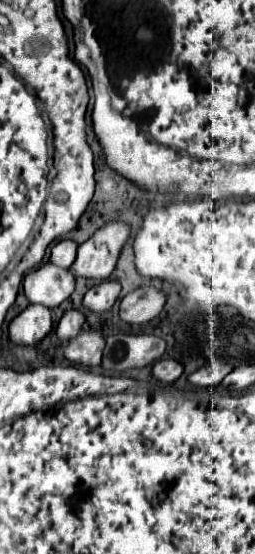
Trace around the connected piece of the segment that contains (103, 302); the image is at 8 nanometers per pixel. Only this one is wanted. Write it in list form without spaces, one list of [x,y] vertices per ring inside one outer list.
[[[108,279],[108,281],[102,281],[102,283],[98,283],[86,291],[82,307],[102,313],[116,303],[118,295],[120,295],[120,283]]]

